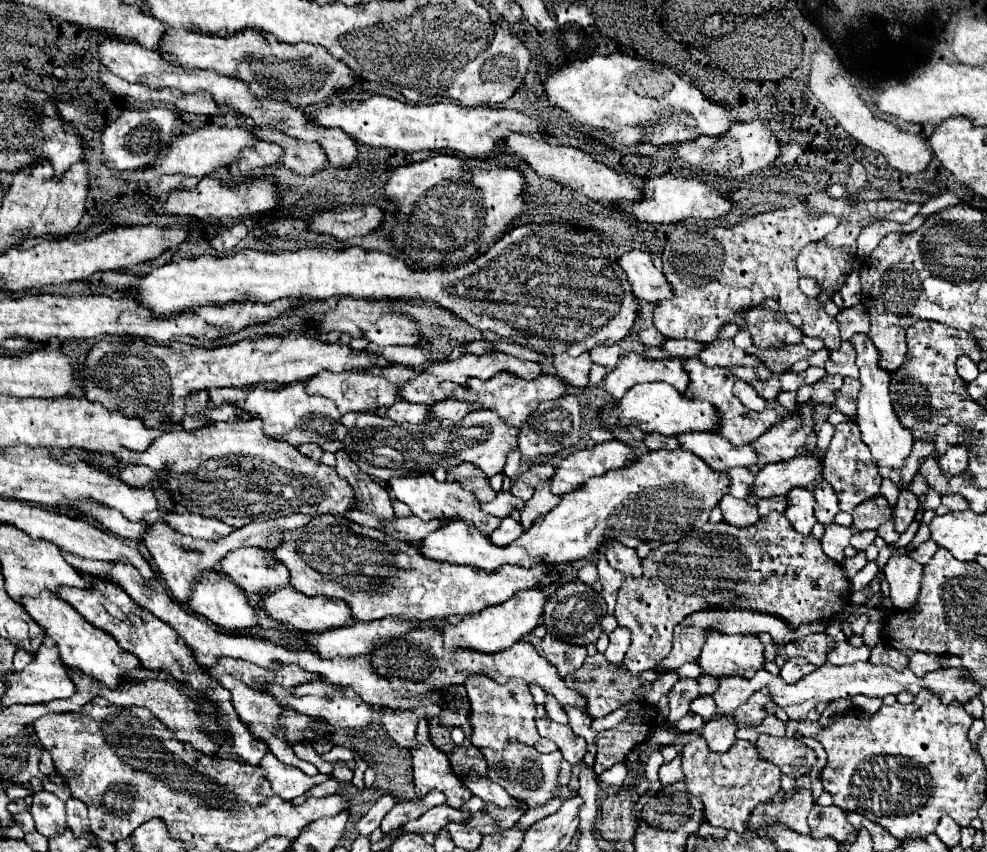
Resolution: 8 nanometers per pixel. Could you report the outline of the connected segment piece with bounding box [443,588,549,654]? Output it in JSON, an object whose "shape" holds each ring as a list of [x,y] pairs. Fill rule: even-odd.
{"shape":[[[539,588],[521,590],[503,604],[489,606],[489,608],[481,610],[479,614],[469,614],[469,616],[455,620],[455,622],[445,622],[443,624],[443,628],[445,628],[443,648],[447,652],[455,652],[459,648],[469,648],[475,652],[485,652],[485,654],[511,648],[513,642],[521,640],[525,634],[529,634],[539,624],[539,618],[543,614],[543,606],[545,606],[547,598],[549,596]]]}

